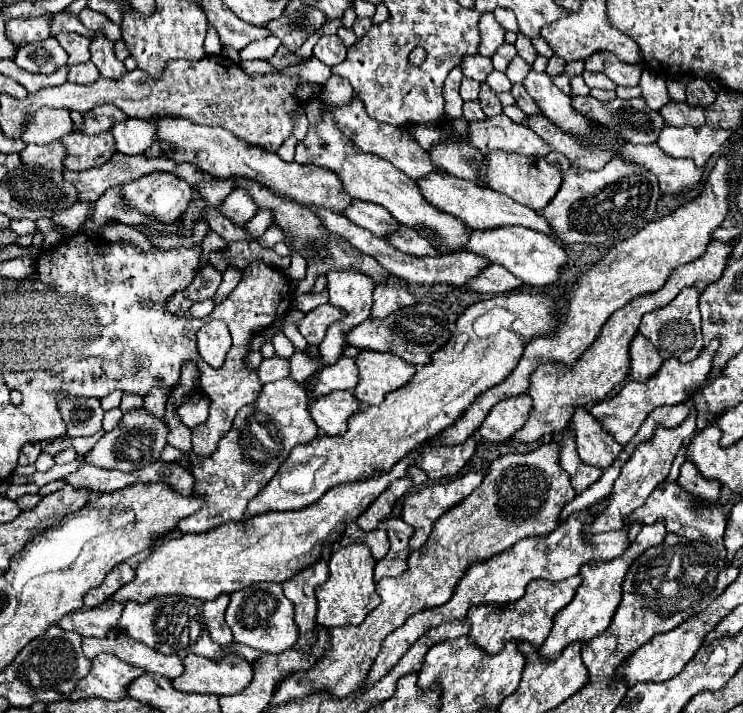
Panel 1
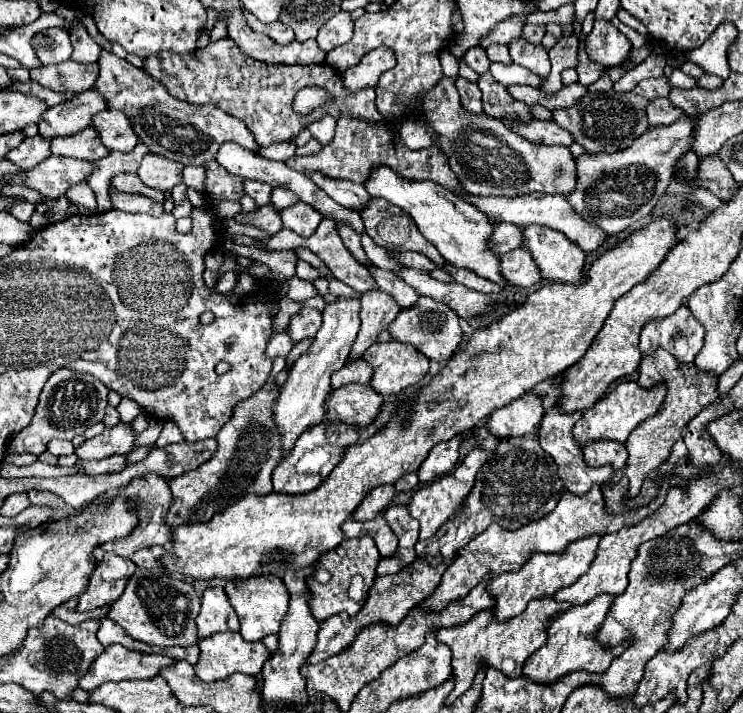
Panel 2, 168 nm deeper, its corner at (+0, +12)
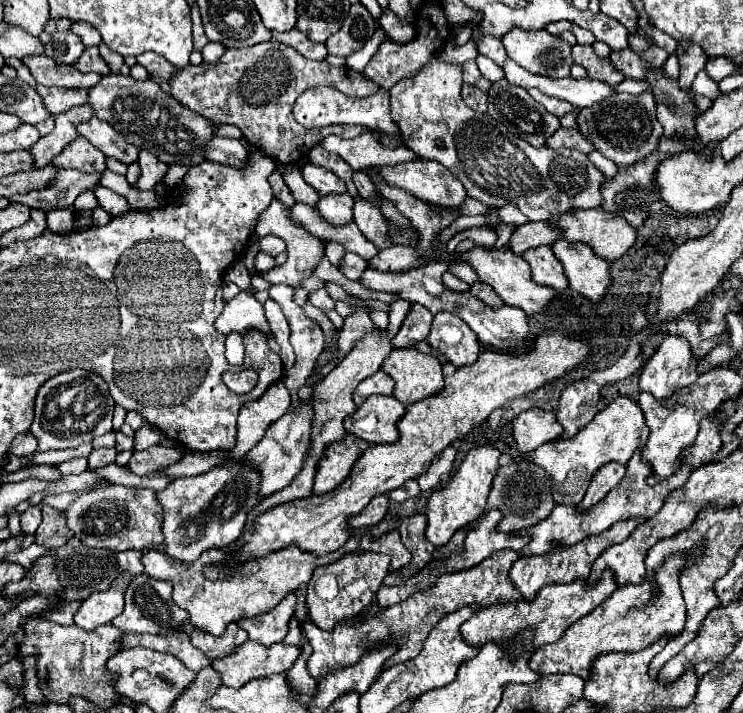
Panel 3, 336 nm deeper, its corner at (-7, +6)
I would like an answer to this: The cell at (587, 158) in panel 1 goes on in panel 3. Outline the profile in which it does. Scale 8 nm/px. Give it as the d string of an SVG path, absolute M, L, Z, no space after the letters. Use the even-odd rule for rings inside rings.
M645 90L639 96L613 94L589 108L581 108L577 114L577 128L605 158L613 160L617 166L629 166L651 154L663 134L655 112L657 104L651 90Z

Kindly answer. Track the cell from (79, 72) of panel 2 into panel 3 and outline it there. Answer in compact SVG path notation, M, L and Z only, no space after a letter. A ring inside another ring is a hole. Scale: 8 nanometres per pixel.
M37 84L35 90L41 94L41 98L45 102L45 108L51 114L59 114L59 112L65 112L73 106L87 104L87 100L89 100L89 90L87 88L57 88L57 86L47 88L47 86Z

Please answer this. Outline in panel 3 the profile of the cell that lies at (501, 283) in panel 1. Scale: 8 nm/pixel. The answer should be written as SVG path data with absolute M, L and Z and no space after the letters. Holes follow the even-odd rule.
M539 246L539 248L527 250L523 254L523 260L531 266L533 282L537 282L541 286L549 286L555 292L563 292L567 288L565 274L561 274L561 264L557 262L557 258L549 250L549 246Z

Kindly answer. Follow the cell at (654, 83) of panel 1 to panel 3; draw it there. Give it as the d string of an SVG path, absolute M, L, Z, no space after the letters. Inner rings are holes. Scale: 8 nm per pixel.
M699 72L693 80L693 94L701 94L701 96L707 96L707 98L717 98L721 92L717 88L717 82L713 82L705 72Z

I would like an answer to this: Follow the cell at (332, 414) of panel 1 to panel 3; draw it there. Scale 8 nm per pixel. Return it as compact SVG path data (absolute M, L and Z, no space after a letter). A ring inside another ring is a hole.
M373 394L363 400L357 410L343 420L345 430L355 434L369 444L377 442L393 442L399 438L397 420L403 416L405 404L393 396Z

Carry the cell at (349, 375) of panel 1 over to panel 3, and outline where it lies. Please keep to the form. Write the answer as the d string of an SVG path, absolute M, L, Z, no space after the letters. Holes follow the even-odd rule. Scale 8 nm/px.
M377 370L373 376L369 376L369 378L365 378L359 386L357 386L357 390L353 392L353 402L355 404L361 404L367 396L371 396L371 394L391 394L393 392L393 386L395 386L395 382L393 382L393 378L391 376L387 376L385 372L381 372L381 370Z

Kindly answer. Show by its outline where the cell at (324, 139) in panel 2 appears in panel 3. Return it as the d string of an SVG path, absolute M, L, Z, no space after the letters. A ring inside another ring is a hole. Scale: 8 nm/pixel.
M371 132L361 134L353 140L327 136L321 142L321 146L327 152L341 156L353 170L365 170L365 168L375 168L379 164L397 164L397 162L407 162L417 158L415 152L409 150L407 146L399 146L399 148L381 146Z

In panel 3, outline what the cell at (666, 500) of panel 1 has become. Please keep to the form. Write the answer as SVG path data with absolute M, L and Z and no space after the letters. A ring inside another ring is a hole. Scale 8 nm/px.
M577 380L571 386L567 386L561 394L557 410L557 422L563 426L563 434L557 440L573 436L581 428L585 428L591 422L591 418L599 412L597 404L599 386L595 382Z

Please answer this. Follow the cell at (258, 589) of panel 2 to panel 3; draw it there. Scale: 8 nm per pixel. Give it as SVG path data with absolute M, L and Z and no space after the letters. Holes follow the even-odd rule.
M289 592L273 610L265 612L265 614L257 614L253 618L241 618L241 622L237 622L251 640L263 644L263 646L271 646L275 642L281 642L287 634L287 624L293 616L295 610L295 594Z

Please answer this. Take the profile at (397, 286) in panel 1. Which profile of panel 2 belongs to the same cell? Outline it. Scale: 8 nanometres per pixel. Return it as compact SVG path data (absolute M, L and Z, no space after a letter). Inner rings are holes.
M366 292L362 296L362 308L360 308L360 330L354 340L354 348L350 350L348 360L360 360L364 352L376 344L380 332L390 326L390 322L396 320L398 316L398 304L394 302L392 296L386 292Z

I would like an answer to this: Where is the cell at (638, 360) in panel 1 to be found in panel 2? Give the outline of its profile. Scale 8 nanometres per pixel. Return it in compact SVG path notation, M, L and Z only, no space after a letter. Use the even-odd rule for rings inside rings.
M662 348L654 354L642 358L638 374L640 374L640 378L638 378L640 388L652 388L658 382L664 382L668 392L666 392L660 412L656 416L652 416L650 420L646 420L644 424L640 424L626 440L626 448L628 448L626 476L630 480L630 492L628 492L630 498L636 498L644 480L648 478L648 474L652 474L660 464L664 464L664 460L670 456L676 440L682 438L682 432L688 426L688 422L704 406L718 400L718 376L714 376L712 372L698 370L694 364L680 364L678 360L674 360L674 356L670 356ZM658 366L660 366L660 372L658 372Z

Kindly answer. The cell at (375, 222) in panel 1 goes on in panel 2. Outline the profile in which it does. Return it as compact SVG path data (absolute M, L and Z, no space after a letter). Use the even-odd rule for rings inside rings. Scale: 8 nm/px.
M310 172L310 180L314 180L318 188L322 188L332 200L342 204L344 208L360 210L370 200L370 194L362 184L350 180L330 180L330 176L322 176L320 172Z

